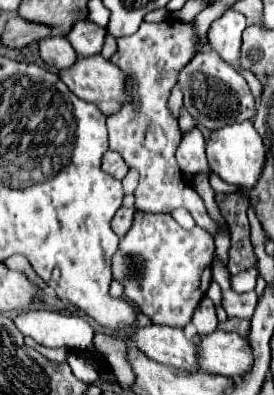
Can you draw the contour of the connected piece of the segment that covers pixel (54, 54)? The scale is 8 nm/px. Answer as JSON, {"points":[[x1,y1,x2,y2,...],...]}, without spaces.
{"points":[[53,35,39,41,39,51,41,59,53,69,67,69,77,61,75,49,71,49,71,43,63,35]]}

